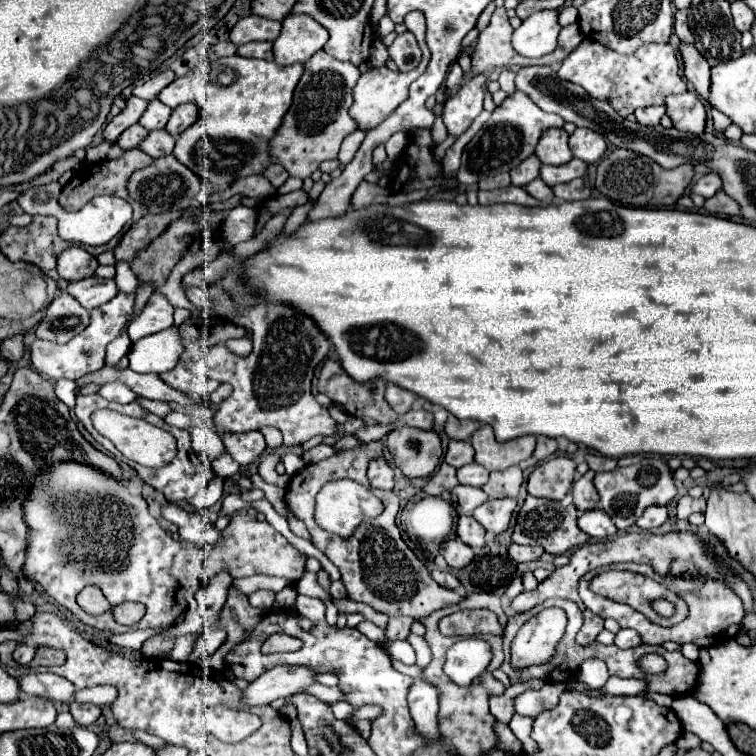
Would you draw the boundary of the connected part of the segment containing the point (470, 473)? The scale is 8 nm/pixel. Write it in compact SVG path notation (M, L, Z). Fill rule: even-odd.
M476 462L466 464L462 468L458 468L458 482L464 486L476 486L482 488L488 482L488 470ZM476 482L476 484L474 484Z

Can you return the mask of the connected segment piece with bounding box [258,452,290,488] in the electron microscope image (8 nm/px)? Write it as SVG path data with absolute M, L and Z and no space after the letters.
M270 452L270 454L262 456L262 460L260 460L260 464L258 464L258 474L262 476L264 482L286 488L290 476L286 476L286 480L282 480L282 476L276 472L276 465L280 462L279 457L276 454L278 454L278 452Z

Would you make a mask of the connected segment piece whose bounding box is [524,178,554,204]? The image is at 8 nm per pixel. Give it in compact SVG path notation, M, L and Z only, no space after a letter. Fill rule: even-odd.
M540 178L532 180L524 190L528 190L528 194L532 194L536 200L540 200L540 204L552 204L554 202L554 194L552 194L550 186L546 186Z

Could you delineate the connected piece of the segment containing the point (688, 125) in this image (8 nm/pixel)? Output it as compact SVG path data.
M694 92L670 94L666 98L666 114L680 132L702 134L706 128L706 106Z

